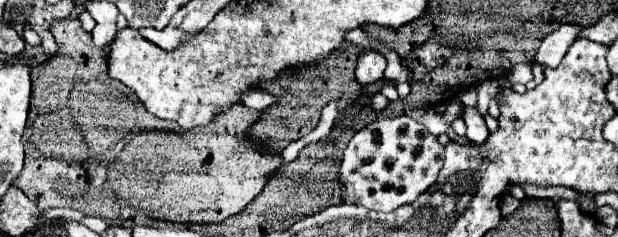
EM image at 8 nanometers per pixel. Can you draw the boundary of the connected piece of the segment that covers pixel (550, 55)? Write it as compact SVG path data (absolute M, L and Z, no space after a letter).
M563 23L557 31L549 33L539 51L537 51L537 63L547 65L547 67L557 67L561 63L561 59L565 57L569 45L575 41L575 37L583 31L583 25L575 25L575 23Z

